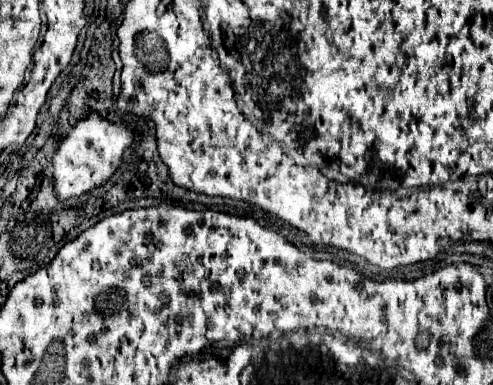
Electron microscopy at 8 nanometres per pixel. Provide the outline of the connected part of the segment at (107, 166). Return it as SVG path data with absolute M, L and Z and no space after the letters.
M90 110L88 116L76 122L76 126L72 126L58 142L52 172L52 186L56 198L68 200L72 196L80 196L106 184L118 170L122 154L132 144L132 138L134 138L134 126L110 122L100 112Z

